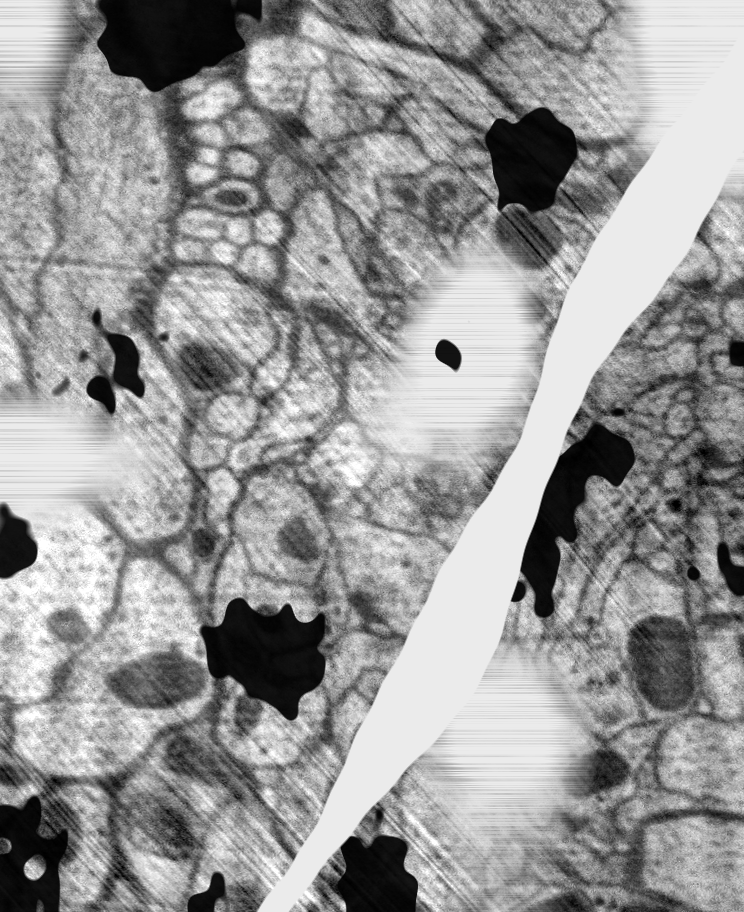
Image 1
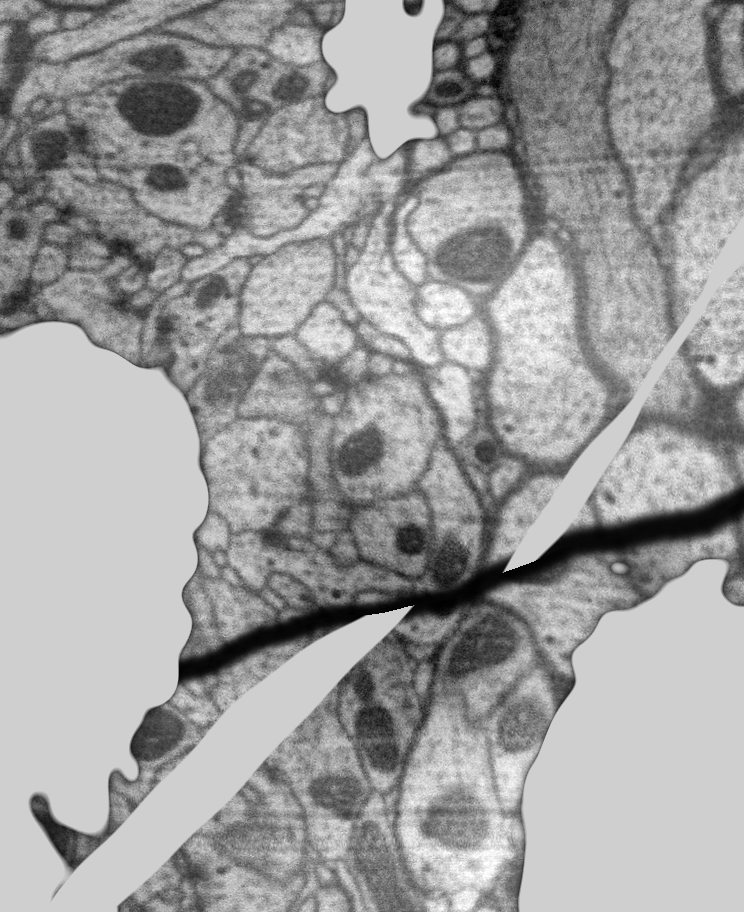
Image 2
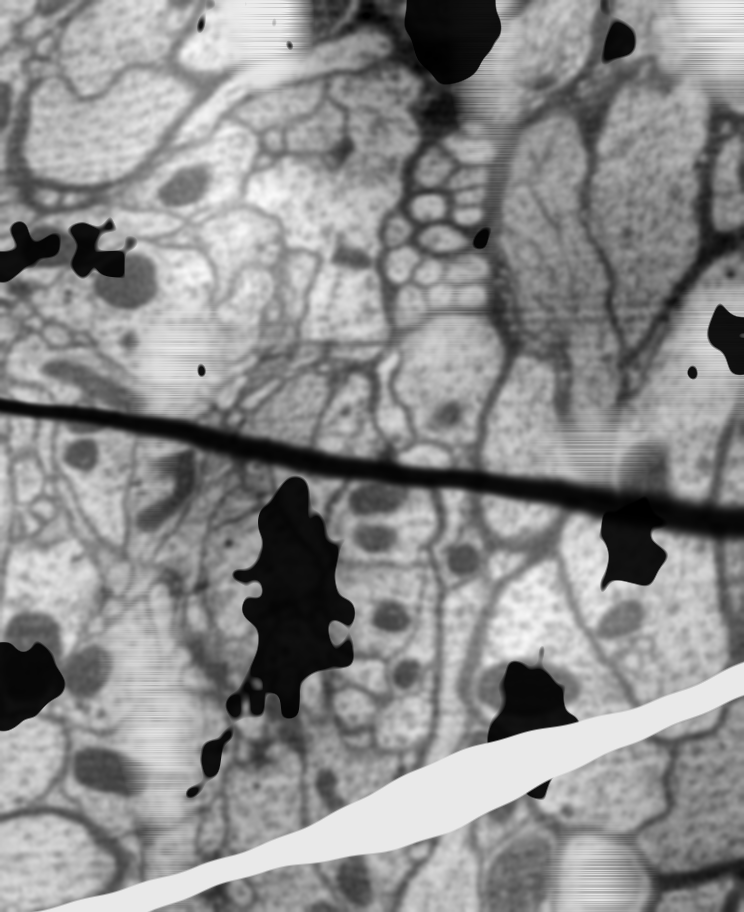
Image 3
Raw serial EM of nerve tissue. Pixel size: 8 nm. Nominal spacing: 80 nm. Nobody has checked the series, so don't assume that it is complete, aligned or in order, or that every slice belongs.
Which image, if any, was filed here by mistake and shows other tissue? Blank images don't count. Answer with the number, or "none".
none

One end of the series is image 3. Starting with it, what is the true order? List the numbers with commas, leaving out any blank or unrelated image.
3, 1, 2

